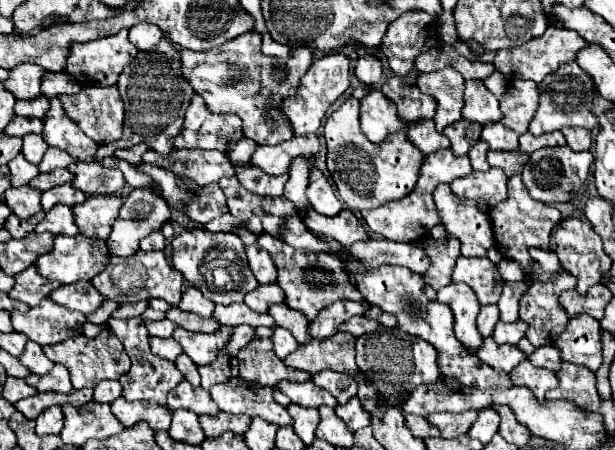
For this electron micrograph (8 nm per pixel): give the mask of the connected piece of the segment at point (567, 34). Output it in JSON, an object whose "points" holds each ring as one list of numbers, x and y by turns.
{"points":[[549,25,547,31,541,37,535,37,533,41,527,41,519,49,501,49,501,53,495,55,495,67,497,71,511,83,517,79,531,79,535,83,541,83,549,73,557,71,561,63,573,61,581,49,585,49,589,43,581,39,581,35,573,29]]}

